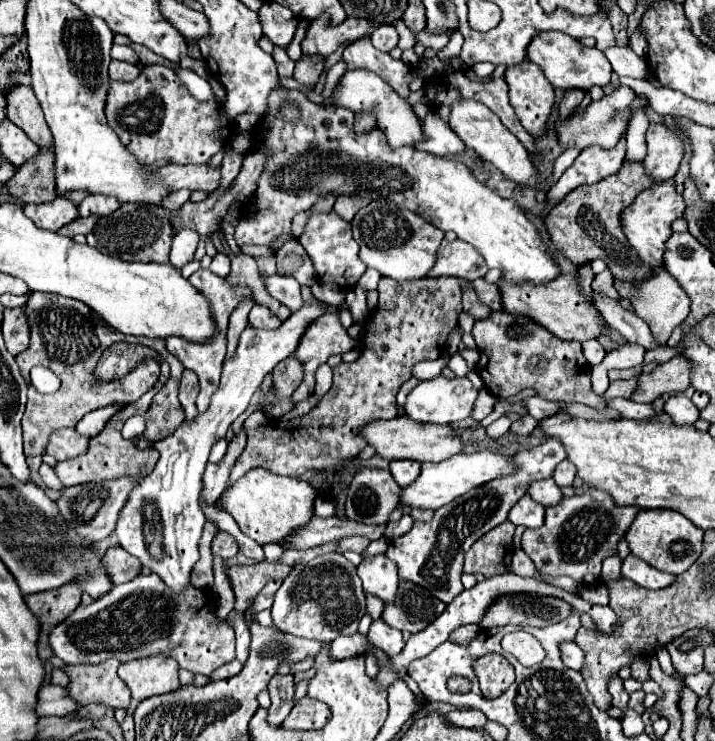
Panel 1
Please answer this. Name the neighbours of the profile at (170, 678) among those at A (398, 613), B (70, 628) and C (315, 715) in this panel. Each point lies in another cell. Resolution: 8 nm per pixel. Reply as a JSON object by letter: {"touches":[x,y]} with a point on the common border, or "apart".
{"A":"apart","B":{"touches":[153,656]},"C":"apart"}

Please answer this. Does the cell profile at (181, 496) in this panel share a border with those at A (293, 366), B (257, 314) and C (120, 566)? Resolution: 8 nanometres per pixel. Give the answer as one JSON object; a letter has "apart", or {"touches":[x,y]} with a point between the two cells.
{"A":{"touches":[281,360]},"B":{"touches":[265,328]},"C":{"touches":[131,554]}}

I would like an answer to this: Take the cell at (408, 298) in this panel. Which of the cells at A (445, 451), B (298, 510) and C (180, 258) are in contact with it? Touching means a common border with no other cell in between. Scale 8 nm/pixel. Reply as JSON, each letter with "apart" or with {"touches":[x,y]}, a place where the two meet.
{"A":{"touches":[371,422]},"B":{"touches":[265,471]},"C":"apart"}

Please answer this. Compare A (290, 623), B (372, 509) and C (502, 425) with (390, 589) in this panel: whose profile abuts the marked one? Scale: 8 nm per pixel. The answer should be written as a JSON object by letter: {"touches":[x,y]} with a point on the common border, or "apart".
{"A":{"touches":[360,578]},"B":"apart","C":"apart"}

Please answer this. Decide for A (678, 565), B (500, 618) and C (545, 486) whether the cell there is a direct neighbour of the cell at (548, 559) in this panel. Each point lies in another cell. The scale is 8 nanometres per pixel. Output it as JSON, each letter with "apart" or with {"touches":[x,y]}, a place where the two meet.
{"A":{"touches":[632,523]},"B":"apart","C":{"touches":[554,504]}}

